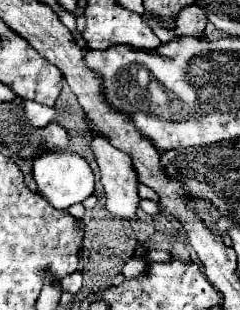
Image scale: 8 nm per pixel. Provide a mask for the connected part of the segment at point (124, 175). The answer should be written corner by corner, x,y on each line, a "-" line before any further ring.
95,137
91,141
91,149
95,153
95,159
101,171
101,183
105,187
109,213
123,217
127,221
137,221
137,209
139,209
137,183
139,181
129,161
129,155
115,149
105,137

